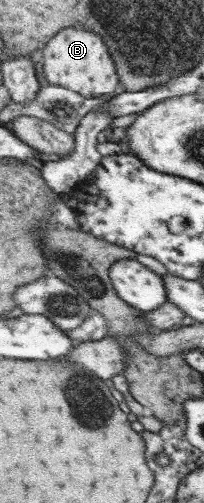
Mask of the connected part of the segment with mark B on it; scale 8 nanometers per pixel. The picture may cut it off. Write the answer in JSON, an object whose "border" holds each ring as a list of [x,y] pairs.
{"border":[[[85,26],[61,30],[45,45],[43,60],[42,69],[47,82],[74,90],[79,98],[97,98],[103,94],[111,94],[122,84],[116,60],[104,38]]]}

